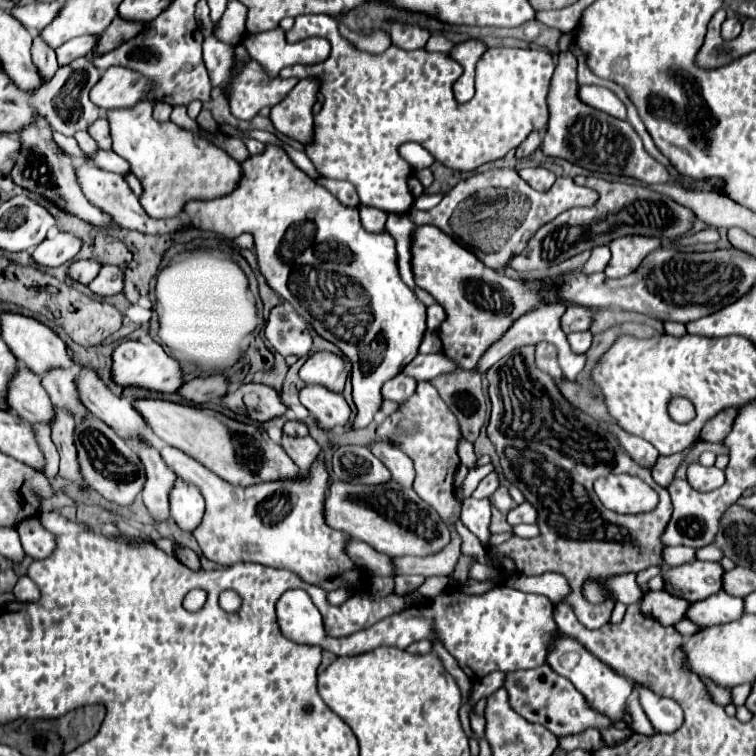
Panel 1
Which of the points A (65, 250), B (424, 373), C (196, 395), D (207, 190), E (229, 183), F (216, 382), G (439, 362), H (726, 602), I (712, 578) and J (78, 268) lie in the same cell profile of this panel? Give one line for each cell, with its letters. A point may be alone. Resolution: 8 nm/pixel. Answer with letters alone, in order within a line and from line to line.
A
B G
C F
D E
H
I
J

